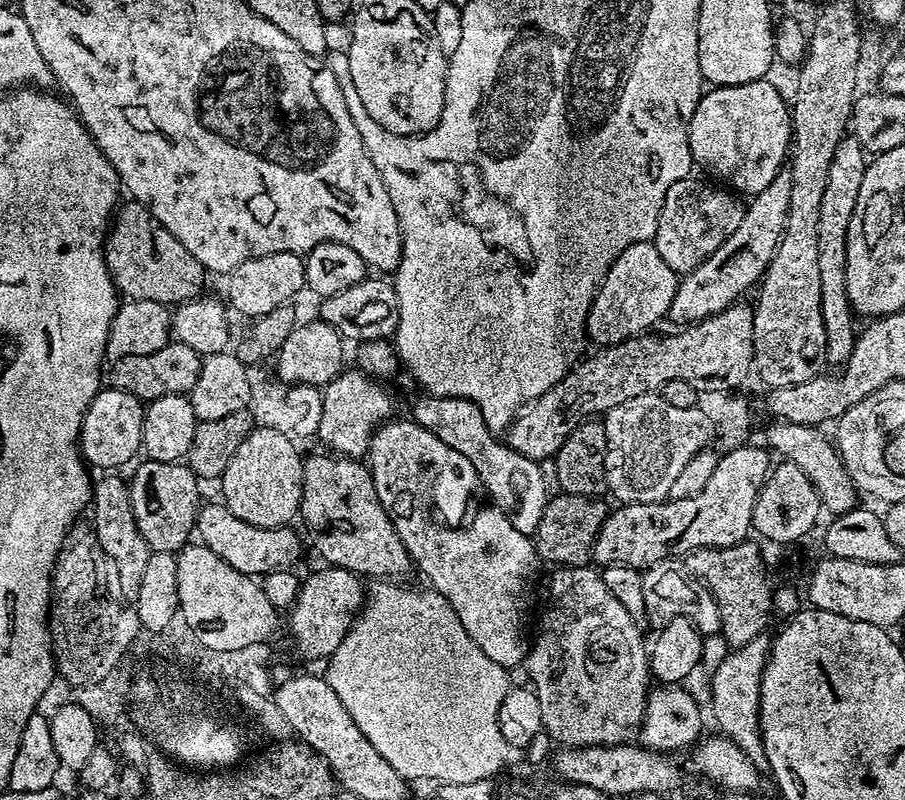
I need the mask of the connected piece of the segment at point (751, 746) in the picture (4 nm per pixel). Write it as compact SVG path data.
M767 635L755 637L740 647L733 647L719 665L711 669L712 716L721 733L737 744L754 765L765 763L764 742L760 735L760 691L764 668L768 664L770 640Z

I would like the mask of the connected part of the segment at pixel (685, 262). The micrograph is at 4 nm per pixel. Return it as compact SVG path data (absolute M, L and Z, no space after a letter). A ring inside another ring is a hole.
M689 178L674 182L667 190L659 212L654 243L669 272L693 272L703 260L714 254L714 250L718 250L718 246L722 246L722 242L726 242L726 238L730 238L730 234L734 234L734 230L738 230L742 222L745 201L737 198L731 191L712 184L703 184L700 180Z

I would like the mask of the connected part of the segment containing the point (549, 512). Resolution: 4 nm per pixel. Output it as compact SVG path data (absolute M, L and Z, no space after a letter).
M563 492L557 495L553 495L539 513L540 521L536 524L534 535L536 555L541 561L549 560L552 566L587 565L596 546L596 535L608 517L609 505L589 495Z

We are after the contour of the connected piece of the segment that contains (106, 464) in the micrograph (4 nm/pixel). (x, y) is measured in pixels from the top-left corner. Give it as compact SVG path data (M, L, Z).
M111 386L101 387L90 402L80 427L78 447L81 457L93 469L104 468L100 470L120 470L116 468L130 463L142 448L140 439L144 429L144 410L145 405L134 394Z

